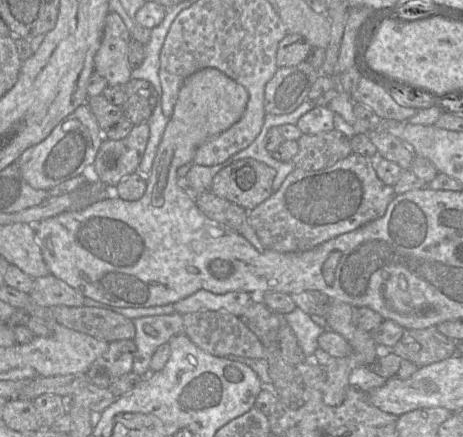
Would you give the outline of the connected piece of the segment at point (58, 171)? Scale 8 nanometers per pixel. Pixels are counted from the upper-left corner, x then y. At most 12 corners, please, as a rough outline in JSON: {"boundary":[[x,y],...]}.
{"boundary":[[85,103],[16,163],[34,189],[82,174],[104,139]]}

